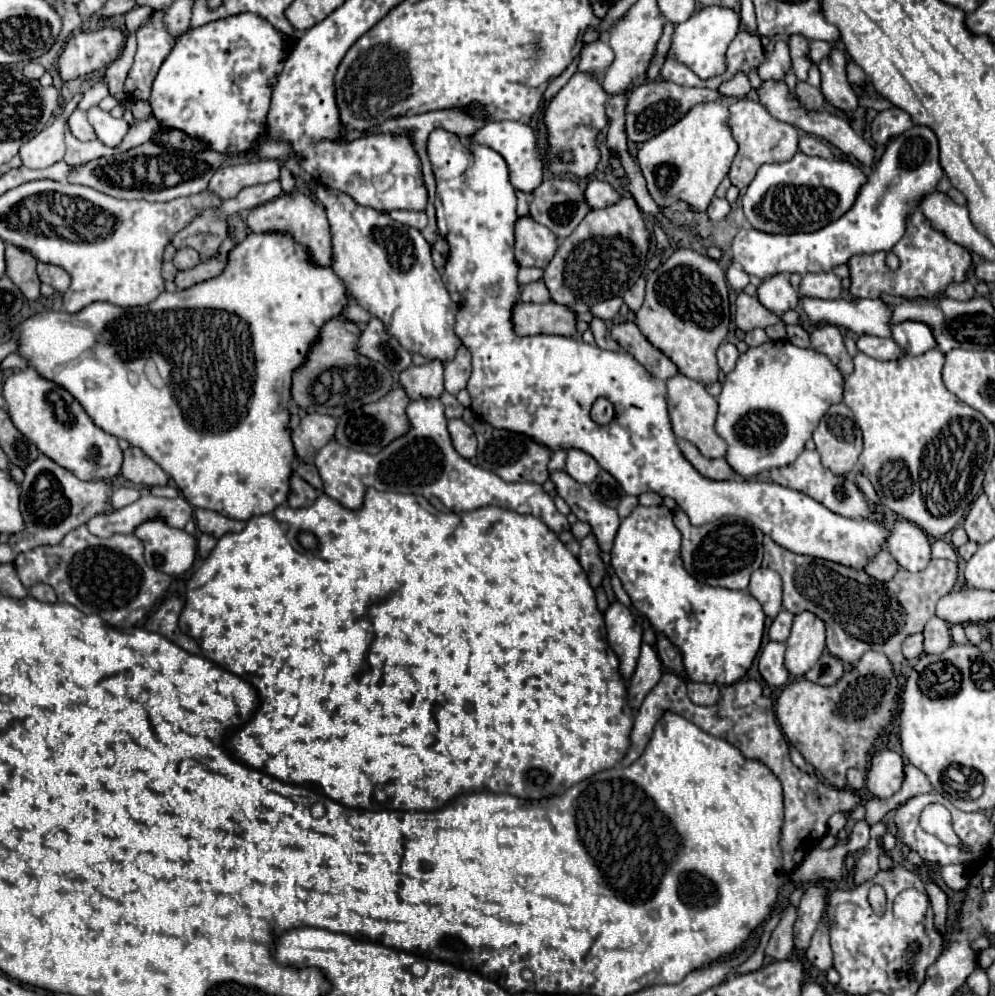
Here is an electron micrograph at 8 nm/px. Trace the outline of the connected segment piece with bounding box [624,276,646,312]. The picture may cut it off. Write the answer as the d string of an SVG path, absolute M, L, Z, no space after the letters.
M642 276L642 278L634 284L634 288L630 288L630 292L624 294L624 304L626 304L632 312L638 312L638 308L640 308L642 302L644 302L644 286L646 286L646 278Z

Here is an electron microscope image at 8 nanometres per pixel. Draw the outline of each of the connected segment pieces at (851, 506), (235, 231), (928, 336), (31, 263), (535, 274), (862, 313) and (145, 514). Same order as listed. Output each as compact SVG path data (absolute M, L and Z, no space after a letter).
M804 450L796 462L784 466L784 468L774 468L770 472L770 478L772 482L780 484L780 486L786 486L786 488L792 488L792 490L798 490L798 492L804 492L808 494L810 498L818 500L820 504L824 504L828 510L840 514L840 516L846 516L846 518L872 518L872 520L882 520L882 514L876 514L870 510L870 504L868 500L864 498L864 494L858 490L858 486L850 480L846 480L844 476L838 476L838 474L832 474L826 466L822 466L820 462L820 456L816 450Z
M232 214L226 218L226 226L228 226L228 236L234 244L242 242L246 236L248 236L248 228L246 228L246 222L240 214Z
M902 322L892 326L894 342L910 356L920 356L936 346L930 328L922 322Z
M8 244L6 246L6 276L14 280L20 292L28 300L36 300L40 296L40 280L36 274L36 258L28 252Z
M520 268L518 270L518 284L524 286L524 284L530 284L530 282L536 282L542 278L542 270L540 268Z
M800 298L804 312L814 324L826 322L840 328L846 328L854 334L872 334L872 336L890 336L890 308L882 300L818 300L818 298Z
M148 488L140 490L140 498L112 514L94 516L88 522L88 530L100 538L108 538L112 534L130 534L142 522L160 518L164 524L174 528L184 528L192 518L194 508L186 502L185 498L158 498L150 494Z

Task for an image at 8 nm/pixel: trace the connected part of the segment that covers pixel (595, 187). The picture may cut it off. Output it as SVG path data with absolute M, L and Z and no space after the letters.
M592 180L586 186L586 200L592 208L606 208L610 204L616 204L622 198L622 194L612 188L608 182L600 182L600 180Z

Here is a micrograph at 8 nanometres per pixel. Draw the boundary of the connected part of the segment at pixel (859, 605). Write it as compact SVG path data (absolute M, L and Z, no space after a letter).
M764 536L762 566L780 574L784 584L782 606L788 612L812 612L826 624L826 648L832 656L846 664L856 664L864 652L876 650L892 662L894 670L898 670L904 660L900 646L906 636L924 630L926 620L934 616L936 602L954 588L958 578L958 566L954 562L930 560L920 572L898 568L894 580L882 584L864 570L794 554L778 546L770 536Z

